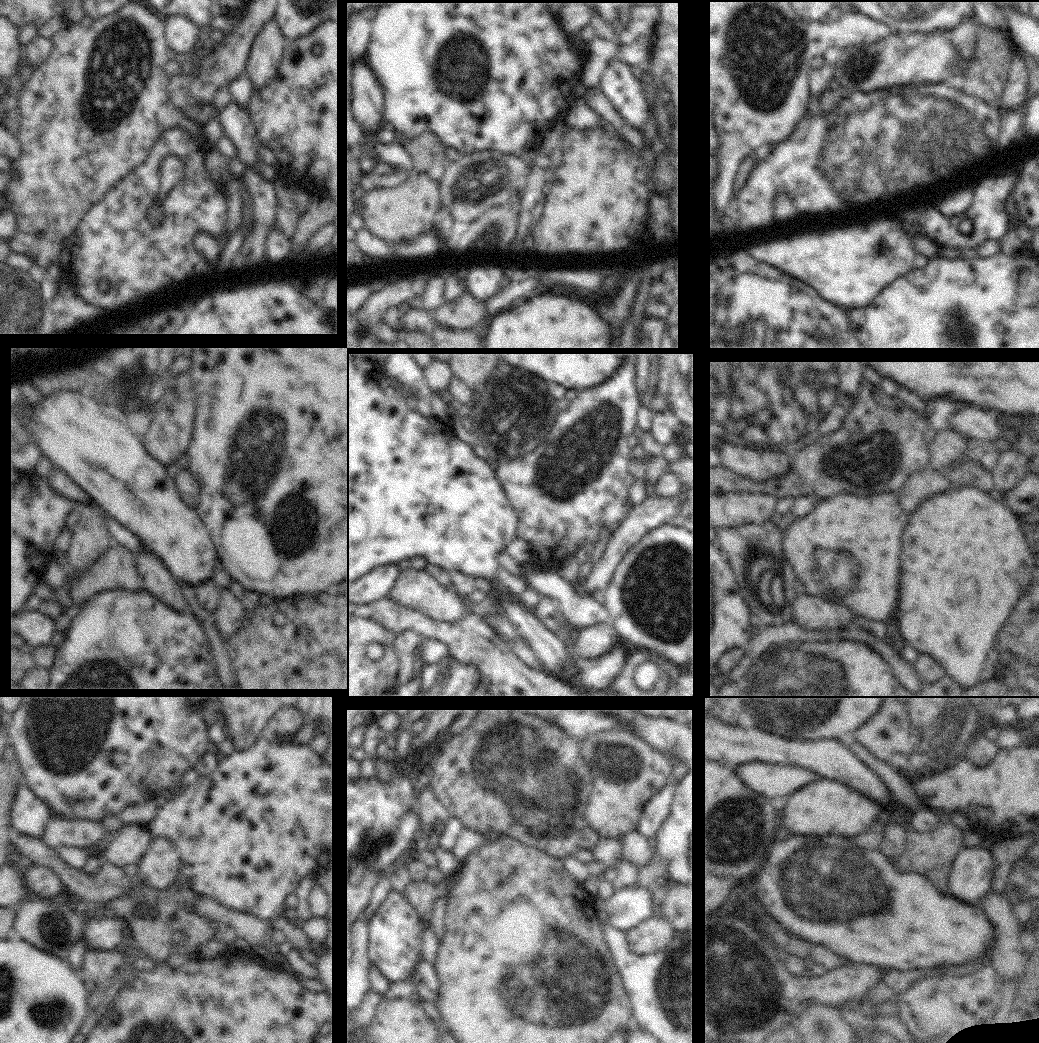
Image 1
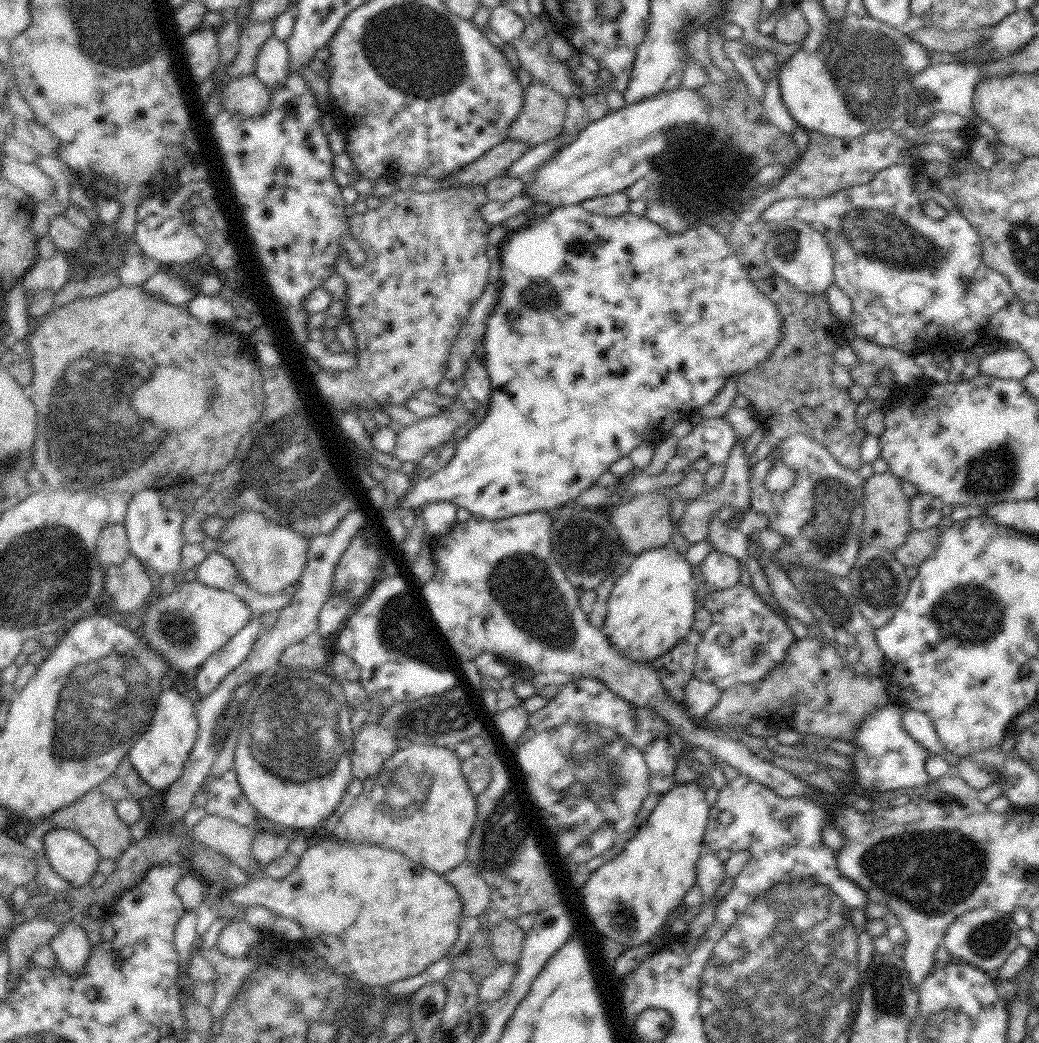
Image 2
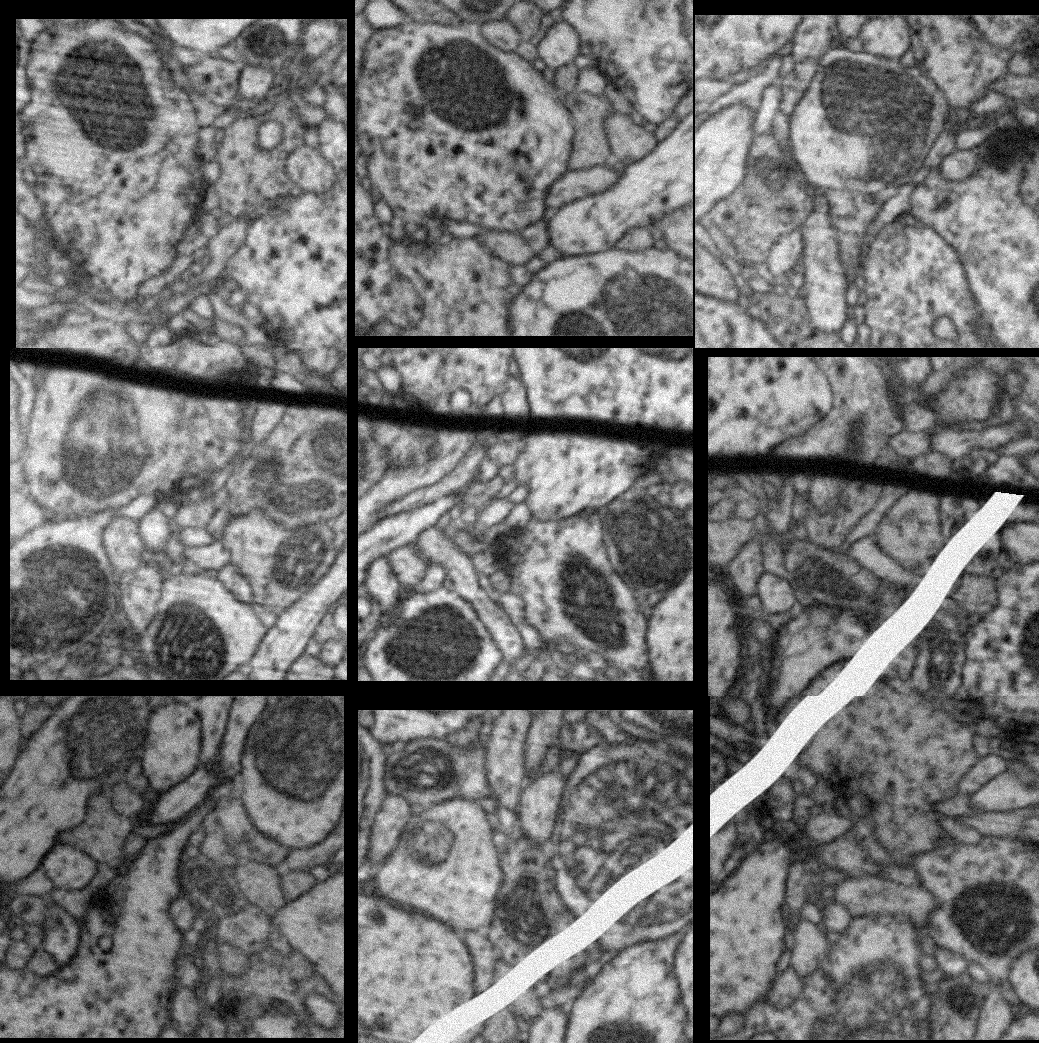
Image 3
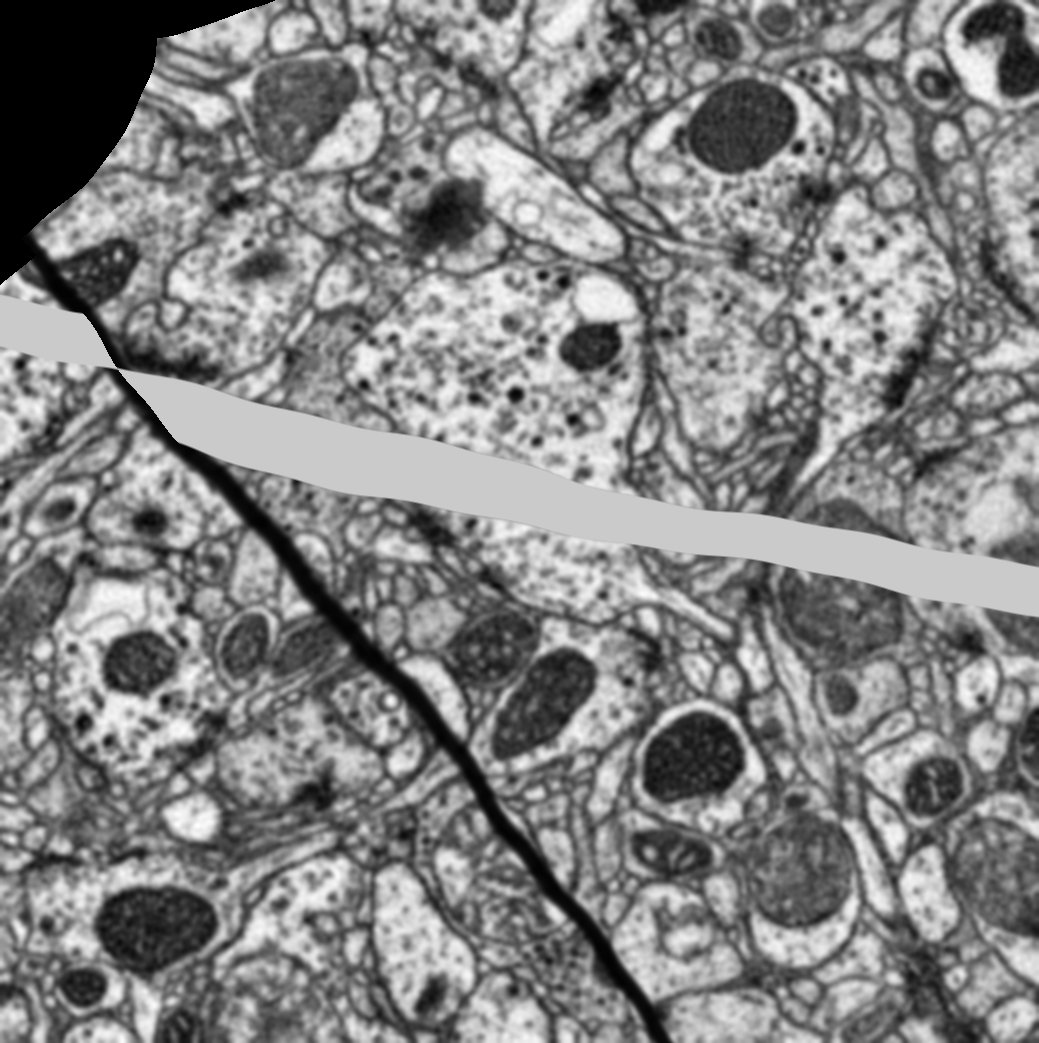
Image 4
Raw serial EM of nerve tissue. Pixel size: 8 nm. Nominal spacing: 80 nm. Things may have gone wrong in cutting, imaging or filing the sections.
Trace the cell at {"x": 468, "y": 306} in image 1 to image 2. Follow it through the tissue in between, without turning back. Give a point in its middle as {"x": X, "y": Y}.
{"x": 734, "y": 491}

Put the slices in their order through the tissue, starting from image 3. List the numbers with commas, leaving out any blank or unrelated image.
3, 1, 4, 2

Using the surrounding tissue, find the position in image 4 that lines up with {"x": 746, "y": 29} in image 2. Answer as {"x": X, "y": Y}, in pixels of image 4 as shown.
{"x": 422, "y": 77}

